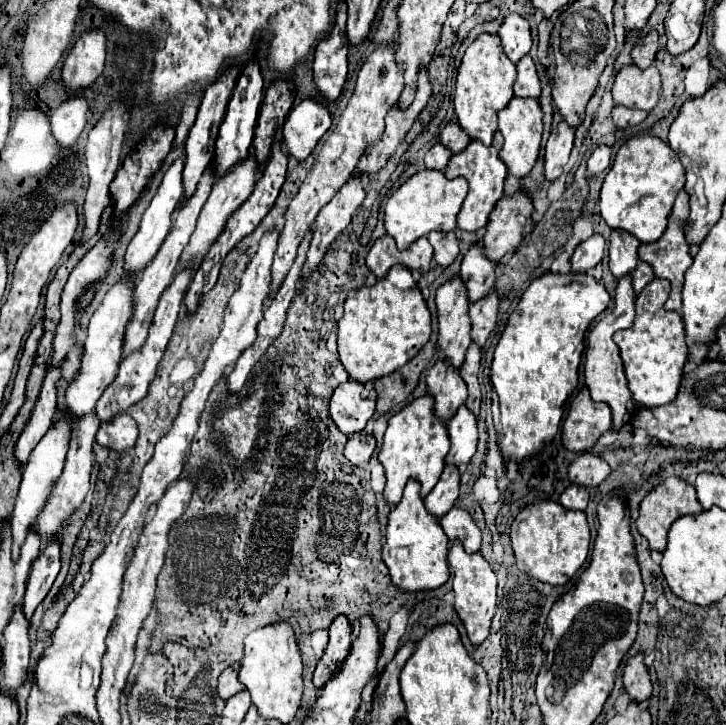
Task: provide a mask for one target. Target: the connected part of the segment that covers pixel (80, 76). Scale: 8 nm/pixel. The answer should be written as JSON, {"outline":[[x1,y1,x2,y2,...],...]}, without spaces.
{"outline":[[90,31,76,39,62,67,62,81,68,91,82,93,100,77,104,69,104,45,106,37,102,31]]}

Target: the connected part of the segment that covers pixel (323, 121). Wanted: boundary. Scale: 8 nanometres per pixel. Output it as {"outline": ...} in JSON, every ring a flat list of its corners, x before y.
{"outline":[[306,99,290,111,282,127,280,145,286,149,290,159,294,159,296,163,304,163,328,129,330,129,328,109,316,101]]}

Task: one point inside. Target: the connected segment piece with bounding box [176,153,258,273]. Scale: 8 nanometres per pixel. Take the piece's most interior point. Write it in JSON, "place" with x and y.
{"place":[226,197]}

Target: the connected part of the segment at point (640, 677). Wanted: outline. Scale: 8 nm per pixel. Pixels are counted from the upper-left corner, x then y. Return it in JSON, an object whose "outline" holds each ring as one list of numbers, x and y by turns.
{"outline":[[638,653,638,655,628,659,628,663,624,667,624,673,622,673,622,679,624,679,626,693,632,695,634,701,642,703,642,701,650,699,652,679,650,679,648,667,644,665,644,653]]}

